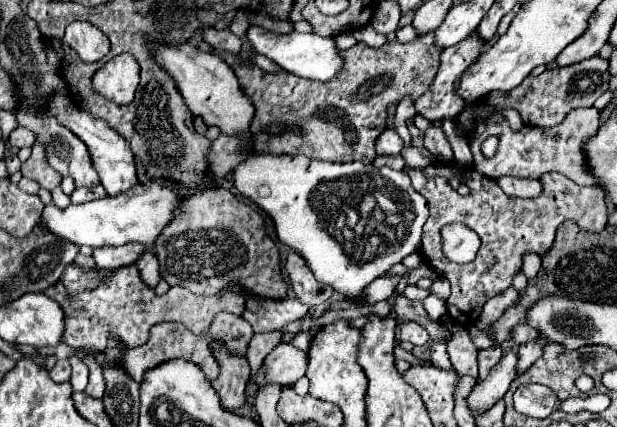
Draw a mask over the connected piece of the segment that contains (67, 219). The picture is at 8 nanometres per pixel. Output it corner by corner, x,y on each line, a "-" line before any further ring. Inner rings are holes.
147,183
133,187
131,191
119,197
105,197
101,201
69,205
59,209
57,205
47,205
41,215
41,229
53,233
59,239
65,239
77,247
105,247
105,245
125,245
137,241
145,245
145,252
136,262
136,267
149,287
155,287
159,281
159,262
155,255
155,239
163,231
163,227
171,221
173,209
177,205
177,195
171,193
169,187
161,187
159,183
-
89,219
89,221
85,221

